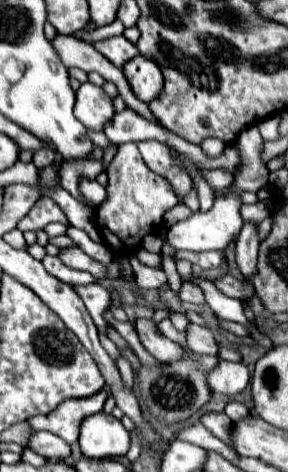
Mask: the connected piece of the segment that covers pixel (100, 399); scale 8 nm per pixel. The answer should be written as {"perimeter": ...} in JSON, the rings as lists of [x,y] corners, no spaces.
{"perimeter":[[[98,391],[98,395],[88,397],[88,399],[70,399],[70,401],[64,401],[56,411],[48,415],[32,417],[28,423],[34,429],[50,431],[72,444],[78,440],[79,426],[84,417],[102,411],[104,401],[106,401],[104,391]]]}

